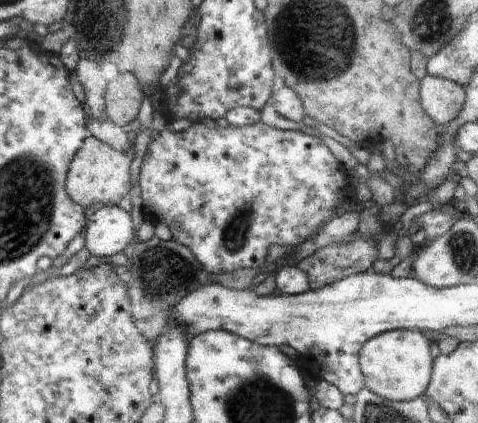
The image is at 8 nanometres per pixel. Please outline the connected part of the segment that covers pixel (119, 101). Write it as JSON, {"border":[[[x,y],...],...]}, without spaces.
{"border":[[[129,72],[120,73],[116,79],[107,81],[105,88],[108,119],[119,127],[129,125],[138,116],[144,97],[137,77]]]}

